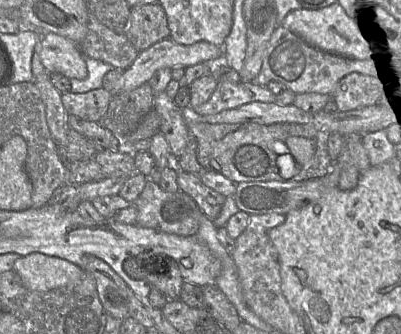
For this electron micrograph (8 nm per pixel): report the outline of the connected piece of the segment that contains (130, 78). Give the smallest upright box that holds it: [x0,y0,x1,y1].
[120,38,223,92]

